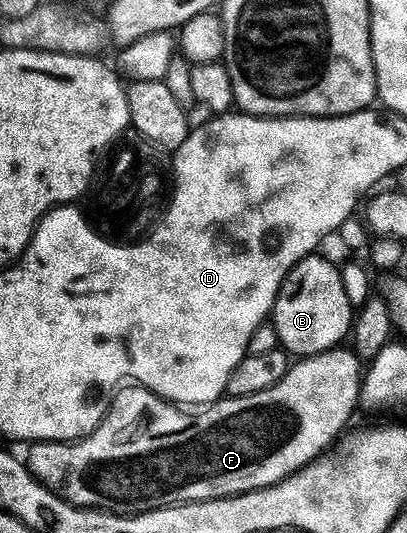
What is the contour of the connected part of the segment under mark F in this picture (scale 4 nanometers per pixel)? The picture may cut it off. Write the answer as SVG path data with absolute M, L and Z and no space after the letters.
M340 347L338 349L330 349L328 353L318 353L315 357L304 357L302 359L296 360L291 368L289 375L285 377L277 385L277 387L269 387L269 391L261 391L261 395L245 395L244 397L233 397L228 396L226 399L217 401L213 405L208 405L206 407L200 408L198 411L188 411L186 408L180 407L178 405L171 404L170 401L166 401L164 397L158 397L156 393L151 393L149 390L144 389L142 385L135 383L130 387L132 389L127 389L128 387L123 387L114 394L113 400L108 408L107 417L101 423L101 427L97 427L97 431L93 431L93 435L88 437L83 437L80 441L49 441L46 443L35 443L30 446L31 454L26 454L25 460L31 467L32 473L39 478L40 481L51 486L55 492L63 496L66 501L72 501L75 505L80 505L82 509L105 509L108 511L146 511L148 509L164 509L170 505L188 505L194 501L216 501L222 497L236 497L242 493L252 493L258 489L267 489L271 485L277 485L280 481L284 481L287 477L292 477L294 473L299 473L301 470L306 469L308 465L320 460L324 456L323 453L339 436L343 433L343 428L351 421L351 416L355 413L355 408L358 410L361 405L361 398L363 396L363 380L365 378L365 365L361 360L359 354L351 347Z

